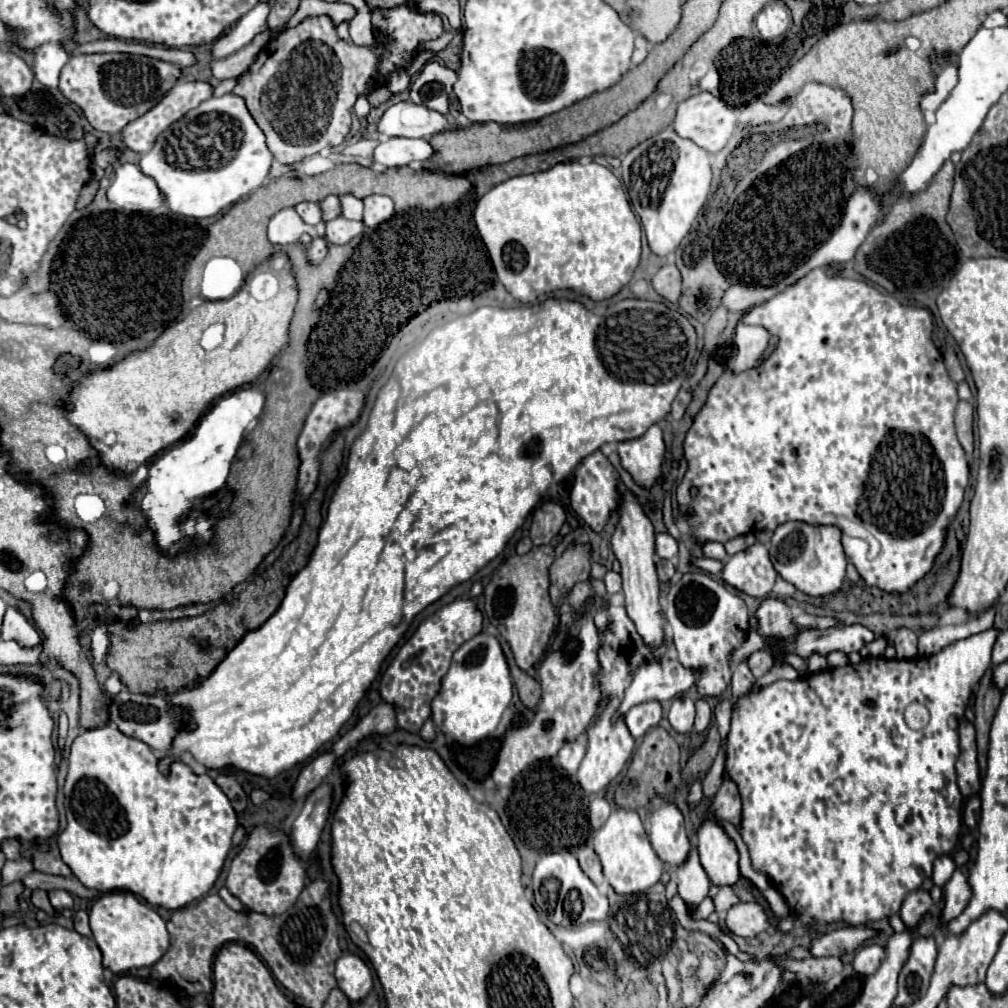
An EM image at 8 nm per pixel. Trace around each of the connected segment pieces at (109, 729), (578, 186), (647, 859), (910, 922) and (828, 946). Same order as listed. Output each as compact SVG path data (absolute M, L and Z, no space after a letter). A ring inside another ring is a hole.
M114 725L84 729L74 739L68 761L64 783L68 825L58 837L58 847L64 863L82 885L100 893L128 891L152 907L164 909L180 909L212 889L232 849L232 835L238 821L230 799L210 775L196 775L182 761L170 761L168 773L162 773L158 769L160 755L140 739L122 735Z
M558 163L548 171L518 175L494 185L474 209L474 223L488 249L494 271L506 291L522 301L534 303L538 295L556 289L574 289L594 301L618 293L630 281L630 239L640 239L642 229L634 217L626 191L616 175L598 163Z
M614 807L610 817L606 819L606 823L596 833L594 851L598 853L598 857L602 861L604 877L610 881L610 885L614 887L616 893L622 893L622 895L640 893L640 891L656 885L662 877L664 863L654 853L650 839L646 835L646 829L636 811Z
M918 889L914 893L910 893L904 903L902 903L902 909L900 909L900 919L904 921L906 927L914 927L918 925L920 917L932 907L932 897L928 891L924 889Z
M842 927L834 929L818 939L812 939L808 945L808 951L812 957L838 957L844 953L856 951L858 945L862 945L866 939L870 939L874 931L862 929L862 927Z

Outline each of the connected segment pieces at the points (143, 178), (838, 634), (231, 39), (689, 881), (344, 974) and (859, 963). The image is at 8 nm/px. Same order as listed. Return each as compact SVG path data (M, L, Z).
M124 163L116 169L112 185L108 187L108 199L122 209L140 213L166 205L154 179L150 179L150 175L142 175L142 169L132 163Z
M850 625L842 629L810 629L796 637L794 653L808 659L812 651L820 651L828 655L830 651L860 651L864 645L874 641L874 633L862 625Z
M258 3L252 11L248 11L226 35L222 35L216 43L214 43L214 59L222 59L226 55L236 53L238 49L242 49L244 45L252 43L252 39L266 31L266 23L268 23L268 15L270 15L270 3Z
M692 845L688 859L674 869L674 875L678 879L678 895L686 903L688 913L692 913L708 895L710 879L698 859L698 849Z
M350 951L336 961L336 979L338 979L338 987L346 993L346 997L352 1003L366 997L374 985L370 965L362 957Z
M864 945L856 951L854 957L854 971L860 975L872 975L884 959L884 949L880 945Z

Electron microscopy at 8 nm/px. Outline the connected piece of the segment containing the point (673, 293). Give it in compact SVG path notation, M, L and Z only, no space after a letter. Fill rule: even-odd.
M668 263L654 275L652 285L670 303L676 303L682 293L682 275L674 263Z

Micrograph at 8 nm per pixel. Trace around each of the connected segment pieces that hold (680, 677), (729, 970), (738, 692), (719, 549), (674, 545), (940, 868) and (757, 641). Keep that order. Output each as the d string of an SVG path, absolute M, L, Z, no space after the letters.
M666 657L662 661L650 663L646 661L634 673L630 687L624 691L622 703L614 713L614 719L620 719L630 711L630 707L638 703L654 701L668 701L694 685L694 675L690 669L682 667L674 657Z
M714 939L714 941L716 941L720 947L722 948L722 950L726 953L726 957L727 957L727 963L726 963L726 969L724 969L723 974L720 974L718 976L718 979L715 979L714 983L712 984L712 986L708 989L707 994L704 996L703 999L706 999L706 997L708 997L708 993L710 993L710 991L712 991L713 987L715 985L719 985L722 983L725 983L726 981L730 980L734 975L741 973L745 970L744 964L734 955L730 954L727 949L724 947L724 945L717 939Z
M746 661L734 665L734 675L732 675L732 699L740 699L742 695L748 695L748 691L754 685L754 675L748 667Z
M708 541L708 543L704 543L702 551L704 551L704 555L706 555L706 557L718 559L718 561L722 561L722 563L728 559L728 555L726 555L726 549L724 549L724 545L722 545L722 543L714 543L714 541Z
M670 533L656 535L656 555L662 559L672 559L678 553L678 541Z
M944 855L944 857L938 857L936 861L934 861L934 875L932 875L932 881L934 881L934 885L938 885L938 887L944 887L948 881L950 881L950 875L952 875L952 871L954 871L954 861L952 861L952 857L948 857L948 855Z
M750 631L750 633L748 633L748 637L746 637L746 641L742 643L742 647L738 647L738 649L734 651L732 661L736 663L736 661L740 661L742 657L750 655L750 653L752 653L752 651L756 651L756 649L764 649L764 637L760 637L756 631Z

